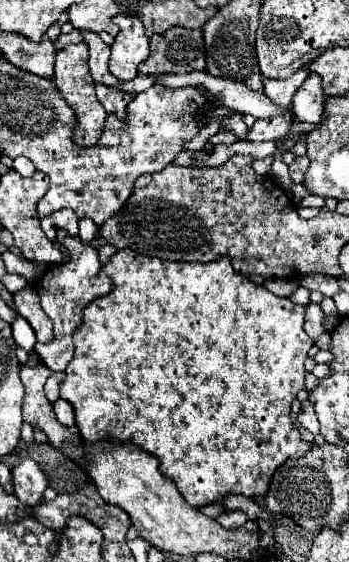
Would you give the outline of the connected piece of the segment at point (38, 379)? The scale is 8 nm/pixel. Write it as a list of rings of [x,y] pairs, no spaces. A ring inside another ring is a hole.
[[[44,364],[38,366],[22,366],[20,368],[20,380],[24,384],[24,402],[22,402],[22,414],[24,414],[24,422],[28,422],[32,428],[40,428],[50,444],[54,448],[62,448],[64,442],[72,442],[72,444],[80,444],[82,438],[80,436],[72,436],[68,432],[68,428],[64,428],[52,410],[52,404],[48,402],[46,394],[44,394],[44,382],[48,380],[52,370],[48,370]]]

